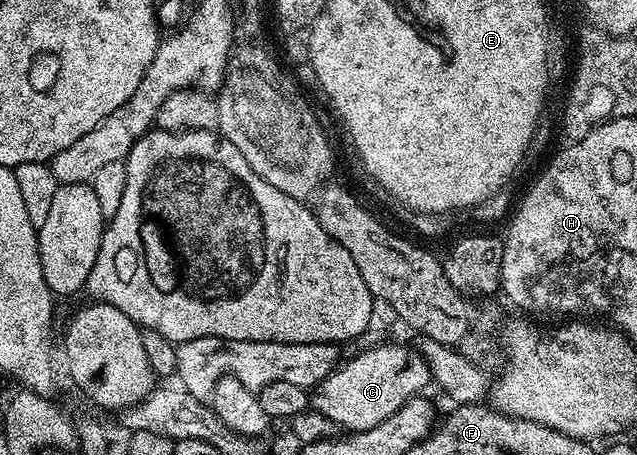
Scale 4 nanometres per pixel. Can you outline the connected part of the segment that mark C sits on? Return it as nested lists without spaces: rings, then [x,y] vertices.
[[[380,341],[369,351],[364,351],[354,359],[341,362],[339,368],[331,371],[324,380],[311,392],[310,407],[322,417],[334,421],[345,432],[365,431],[374,429],[374,425],[382,425],[386,417],[398,413],[402,405],[408,399],[415,399],[421,394],[424,386],[432,383],[432,374],[426,365],[426,361],[420,355],[419,350],[403,347],[400,343],[388,343],[392,341]]]

